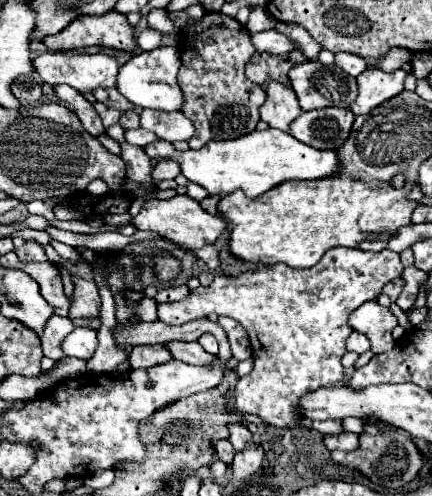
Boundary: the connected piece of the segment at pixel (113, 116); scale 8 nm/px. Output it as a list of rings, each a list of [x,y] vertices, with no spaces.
[[[96,101],[96,103],[94,103],[94,109],[96,109],[96,111],[98,111],[98,115],[102,117],[104,127],[110,127],[110,125],[118,123],[118,119],[120,119],[120,111],[118,111],[118,109],[112,109],[112,107],[108,107],[108,105],[100,103],[100,101]]]

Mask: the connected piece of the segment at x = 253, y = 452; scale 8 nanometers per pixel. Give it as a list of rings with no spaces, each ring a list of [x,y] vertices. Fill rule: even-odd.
[[[250,445],[248,449],[236,453],[236,457],[232,461],[232,477],[234,479],[246,479],[248,475],[252,475],[260,469],[262,459],[264,459],[262,445]]]

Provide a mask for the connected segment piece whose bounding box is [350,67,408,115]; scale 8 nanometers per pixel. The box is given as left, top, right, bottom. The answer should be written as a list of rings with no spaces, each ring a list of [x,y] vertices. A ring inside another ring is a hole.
[[[366,69],[362,75],[358,75],[358,97],[352,101],[352,113],[362,115],[370,113],[380,103],[396,97],[404,91],[404,79],[408,73],[404,69],[398,69],[394,73],[382,73],[380,69]]]

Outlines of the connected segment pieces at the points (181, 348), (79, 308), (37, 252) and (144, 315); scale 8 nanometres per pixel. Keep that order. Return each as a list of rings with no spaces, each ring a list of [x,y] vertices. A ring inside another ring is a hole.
[[[170,341],[168,345],[164,345],[172,359],[178,359],[178,361],[184,361],[184,363],[190,363],[190,365],[210,365],[216,357],[206,353],[198,341],[194,343],[182,343],[182,341]]]
[[[72,277],[74,283],[74,293],[72,293],[72,303],[70,303],[70,319],[78,317],[98,317],[100,309],[100,295],[94,291],[94,281],[84,281],[82,277]]]
[[[26,241],[20,249],[16,249],[16,255],[20,257],[20,261],[46,261],[44,247],[36,241]]]
[[[144,297],[138,305],[130,303],[128,305],[134,309],[134,315],[138,315],[142,321],[158,321],[158,313],[156,313],[156,301],[150,297]]]

